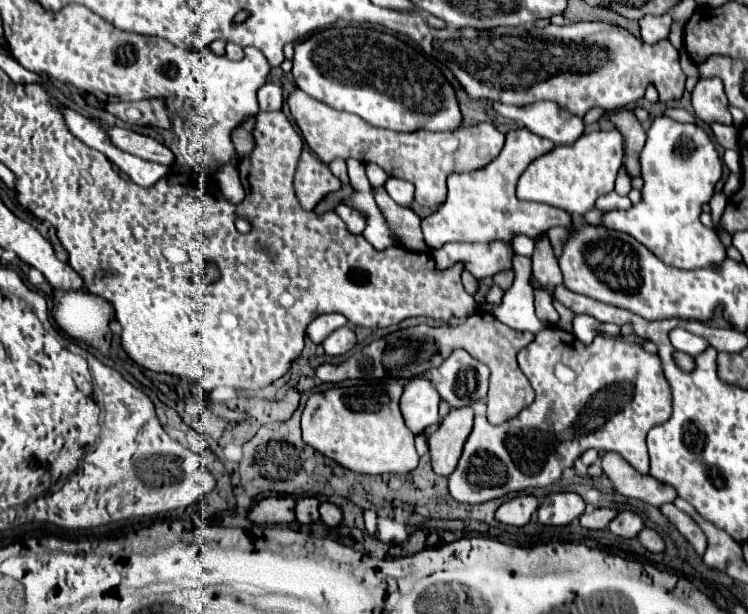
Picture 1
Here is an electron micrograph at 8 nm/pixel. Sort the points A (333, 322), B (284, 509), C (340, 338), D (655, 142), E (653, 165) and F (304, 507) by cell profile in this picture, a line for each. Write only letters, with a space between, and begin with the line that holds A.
A
B
C
D E
F

